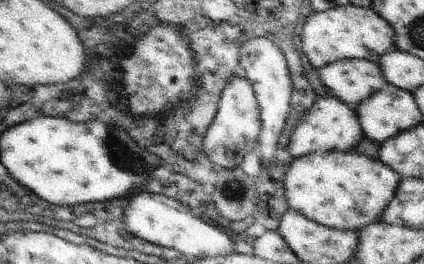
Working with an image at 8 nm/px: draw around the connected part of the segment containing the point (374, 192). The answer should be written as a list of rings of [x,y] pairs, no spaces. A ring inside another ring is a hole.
[[[355,150],[347,152],[327,152],[327,154],[311,153],[294,158],[286,170],[284,178],[285,198],[289,209],[301,212],[305,218],[344,231],[359,231],[372,222],[377,222],[391,202],[402,178],[389,166],[365,155],[359,156]]]

